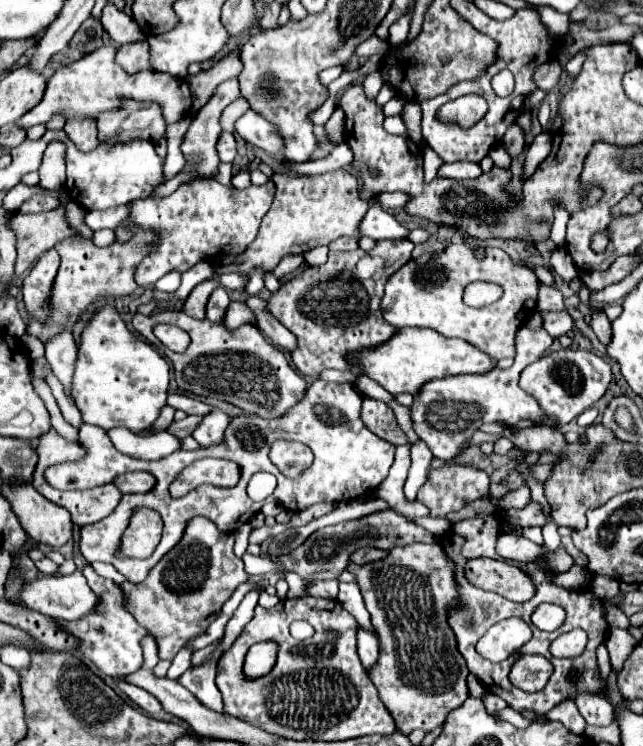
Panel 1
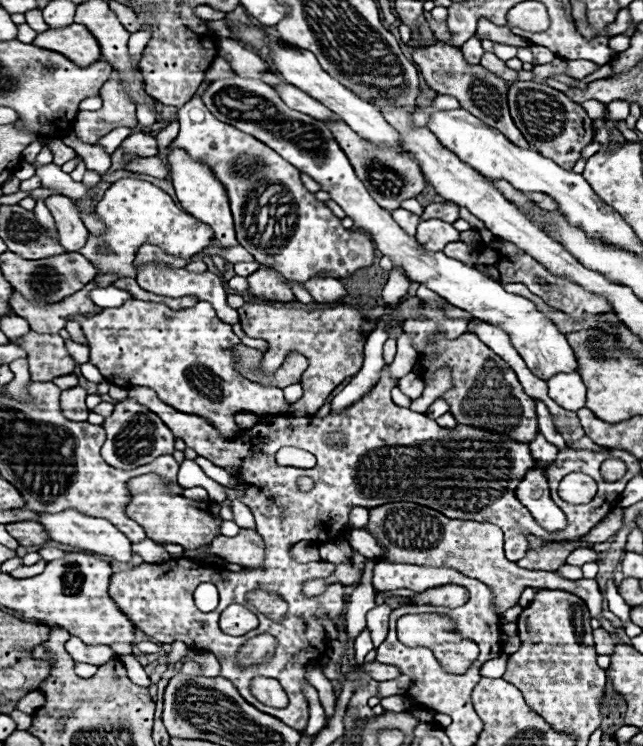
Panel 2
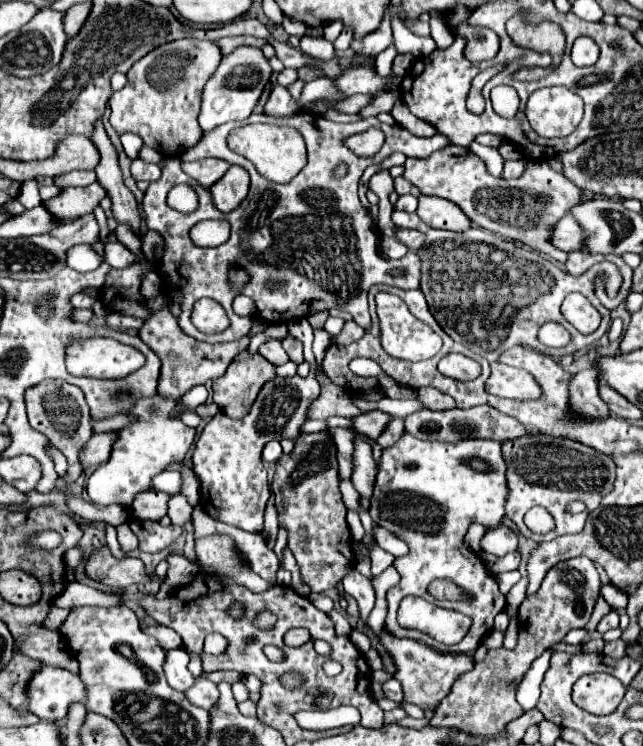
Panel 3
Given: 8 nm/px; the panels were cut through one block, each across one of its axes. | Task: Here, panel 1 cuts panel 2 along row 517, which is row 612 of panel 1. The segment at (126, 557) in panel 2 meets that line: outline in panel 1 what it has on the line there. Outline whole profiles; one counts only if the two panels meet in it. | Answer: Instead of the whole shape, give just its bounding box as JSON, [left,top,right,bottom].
[20,570,98,620]

